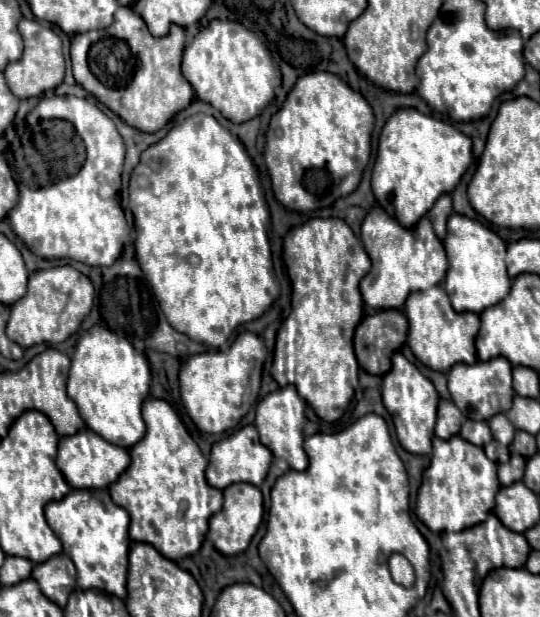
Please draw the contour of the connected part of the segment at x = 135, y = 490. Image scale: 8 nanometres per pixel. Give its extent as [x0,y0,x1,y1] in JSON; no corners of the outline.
[109,400,223,562]

